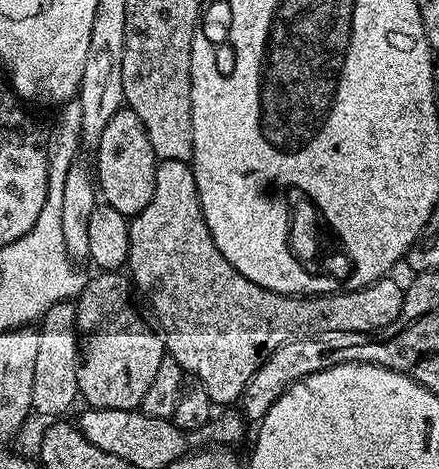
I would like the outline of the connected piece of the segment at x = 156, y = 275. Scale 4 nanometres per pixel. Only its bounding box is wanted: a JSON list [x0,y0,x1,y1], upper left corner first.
[128,160,404,407]

